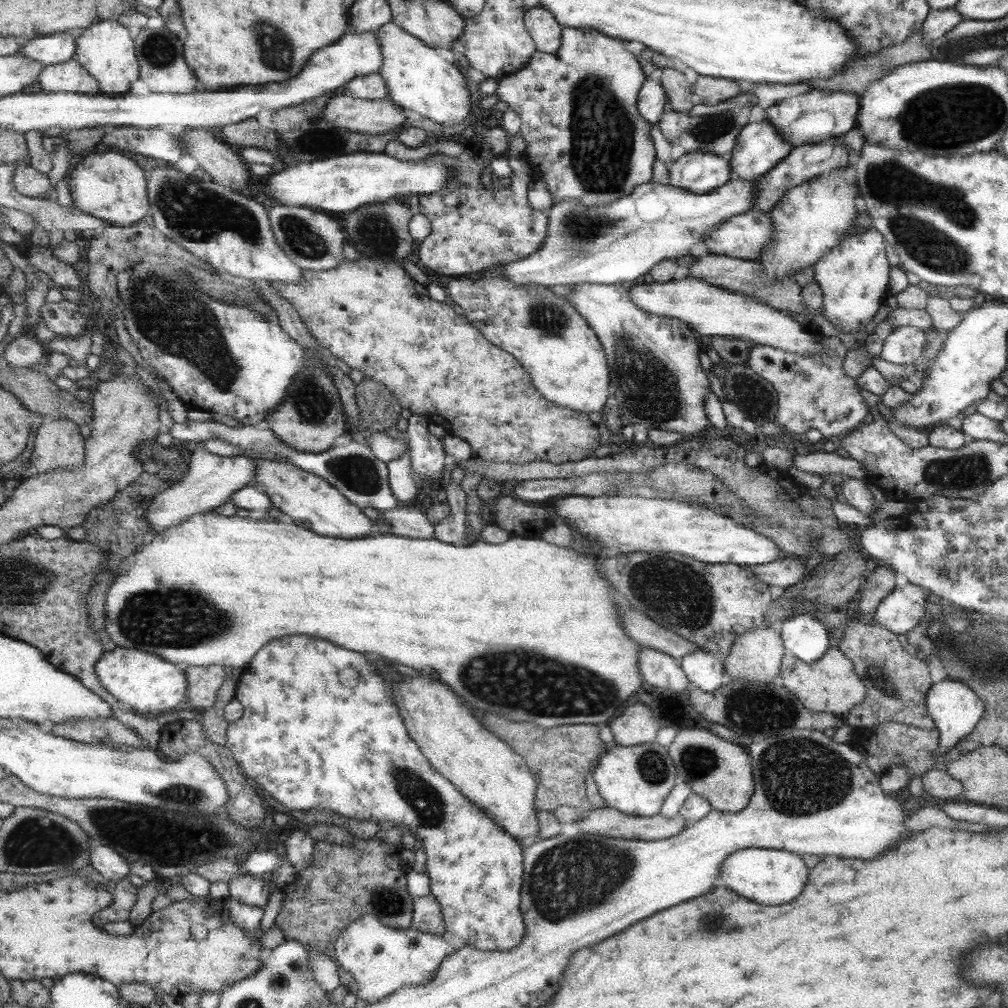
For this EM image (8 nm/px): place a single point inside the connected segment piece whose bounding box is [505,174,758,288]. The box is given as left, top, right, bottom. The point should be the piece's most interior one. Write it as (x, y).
(615, 243)

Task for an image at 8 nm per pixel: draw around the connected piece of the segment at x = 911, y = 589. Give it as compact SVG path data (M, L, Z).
M907 583L894 589L885 597L871 615L870 621L879 623L893 634L905 634L926 616L927 590Z

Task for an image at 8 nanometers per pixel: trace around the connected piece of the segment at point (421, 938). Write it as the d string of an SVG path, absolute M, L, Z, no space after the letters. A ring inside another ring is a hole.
M373 914L352 922L336 944L338 963L355 978L357 998L368 1005L387 998L405 985L422 985L437 978L441 963L457 949L442 936L411 929L397 929L383 924Z

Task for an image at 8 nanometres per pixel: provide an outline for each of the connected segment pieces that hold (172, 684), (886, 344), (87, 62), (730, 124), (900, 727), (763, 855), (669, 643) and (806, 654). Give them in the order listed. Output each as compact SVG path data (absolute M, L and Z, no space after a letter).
M117 646L105 651L104 656L96 664L96 673L105 689L117 698L124 706L133 706L139 712L163 712L184 706L189 696L188 675L185 667L167 662L164 658L137 650Z
M895 327L884 339L880 358L884 362L901 366L913 366L923 380L927 363L922 358L923 343L926 342L925 332L917 327Z
M109 19L78 32L75 59L100 82L103 94L116 96L129 92L131 82L140 77L139 60L135 56L136 41L133 40L129 27L118 20Z
M753 105L740 107L733 111L702 116L693 116L688 112L680 113L666 107L657 123L660 132L670 145L677 144L686 153L716 154L727 161L736 146L739 131L749 124L749 118L753 118Z
M883 723L871 728L851 728L851 732L857 732L856 737L847 743L864 756L864 762L875 774L883 774L893 766L901 766L908 770L912 778L929 772L935 765L935 760L931 762L931 752L939 746L937 730L920 730L901 723Z
M744 848L728 855L720 868L718 884L727 886L729 890L737 890L737 894L745 898L753 898L753 902L761 904L785 904L797 898L807 882L807 867L798 854L779 849Z
M622 602L619 604L619 610L624 631L629 638L641 643L642 647L661 651L663 654L669 654L678 659L699 649L696 644L681 638L681 635L675 634L665 627L659 626L652 619L628 608Z
M809 612L791 613L777 626L785 650L804 663L819 660L833 644L829 631Z

